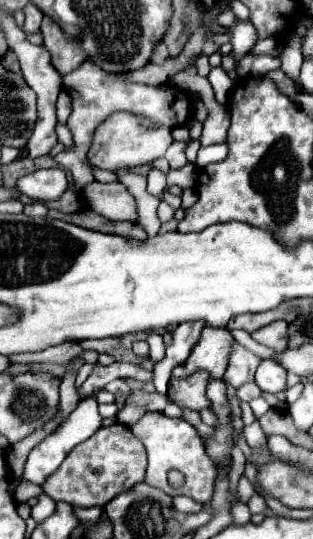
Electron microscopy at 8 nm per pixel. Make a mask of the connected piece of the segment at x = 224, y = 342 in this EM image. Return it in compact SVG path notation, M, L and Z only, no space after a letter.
M205 326L201 332L201 340L193 348L191 356L173 370L173 378L187 378L195 370L205 370L209 372L209 378L219 380L227 368L231 342L233 336L225 328Z

